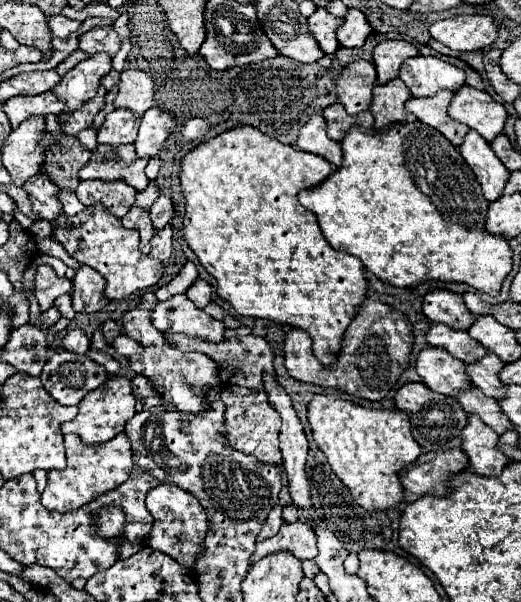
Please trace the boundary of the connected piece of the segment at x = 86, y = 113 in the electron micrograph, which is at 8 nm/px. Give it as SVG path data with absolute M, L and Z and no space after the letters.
M99 86L99 88L97 88L97 94L95 94L89 102L85 102L85 104L79 106L77 110L69 112L67 118L65 118L65 122L63 122L63 132L75 136L79 130L91 126L95 114L97 114L97 112L103 108L103 104L105 104L105 94L107 94L107 90L105 90L103 86Z

